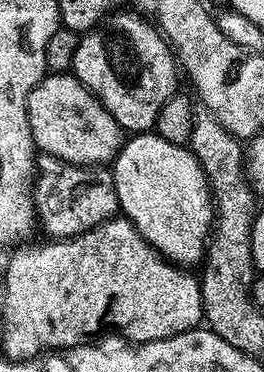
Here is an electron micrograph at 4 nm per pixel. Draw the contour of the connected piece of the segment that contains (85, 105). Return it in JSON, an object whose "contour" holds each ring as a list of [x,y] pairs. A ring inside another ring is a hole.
{"contour":[[[49,73],[30,92],[26,104],[30,132],[40,154],[49,154],[75,166],[104,166],[115,159],[126,141],[118,120],[71,73]]]}

